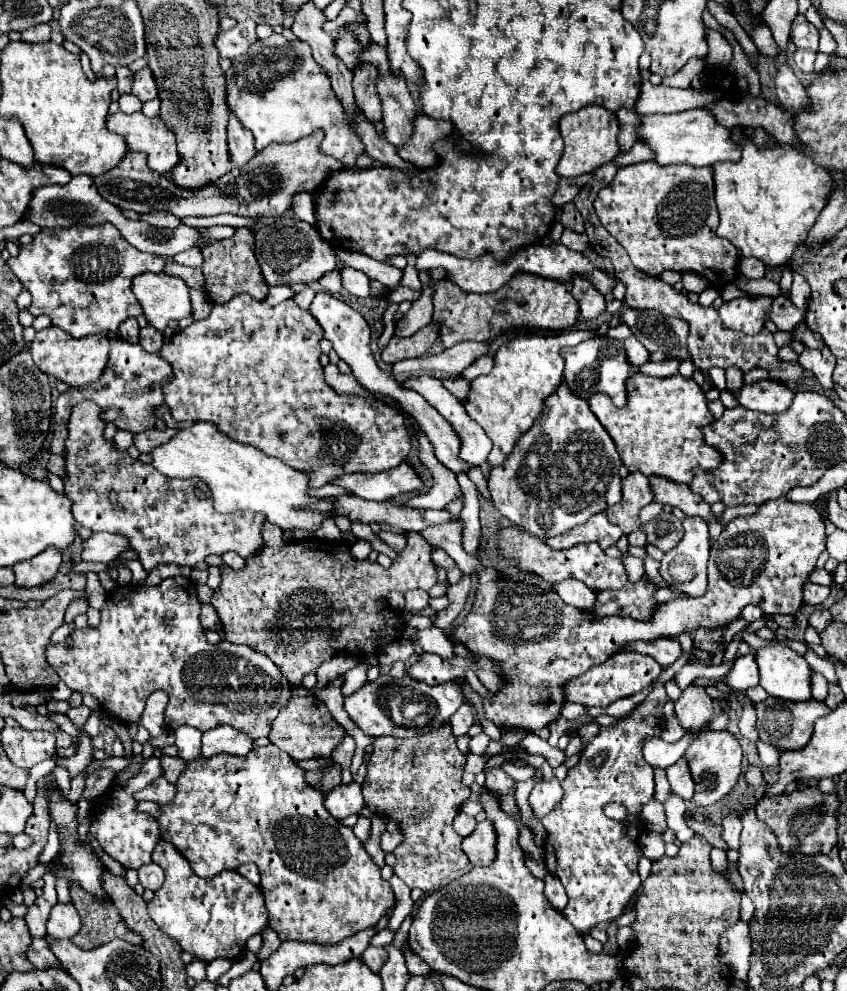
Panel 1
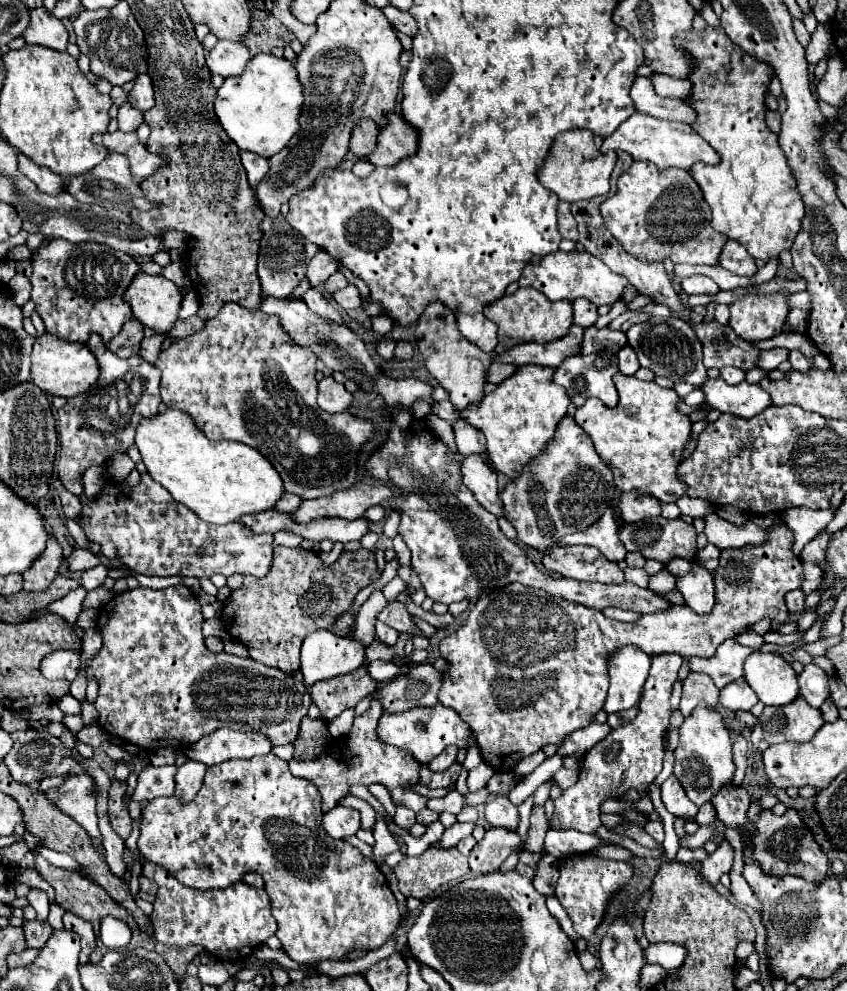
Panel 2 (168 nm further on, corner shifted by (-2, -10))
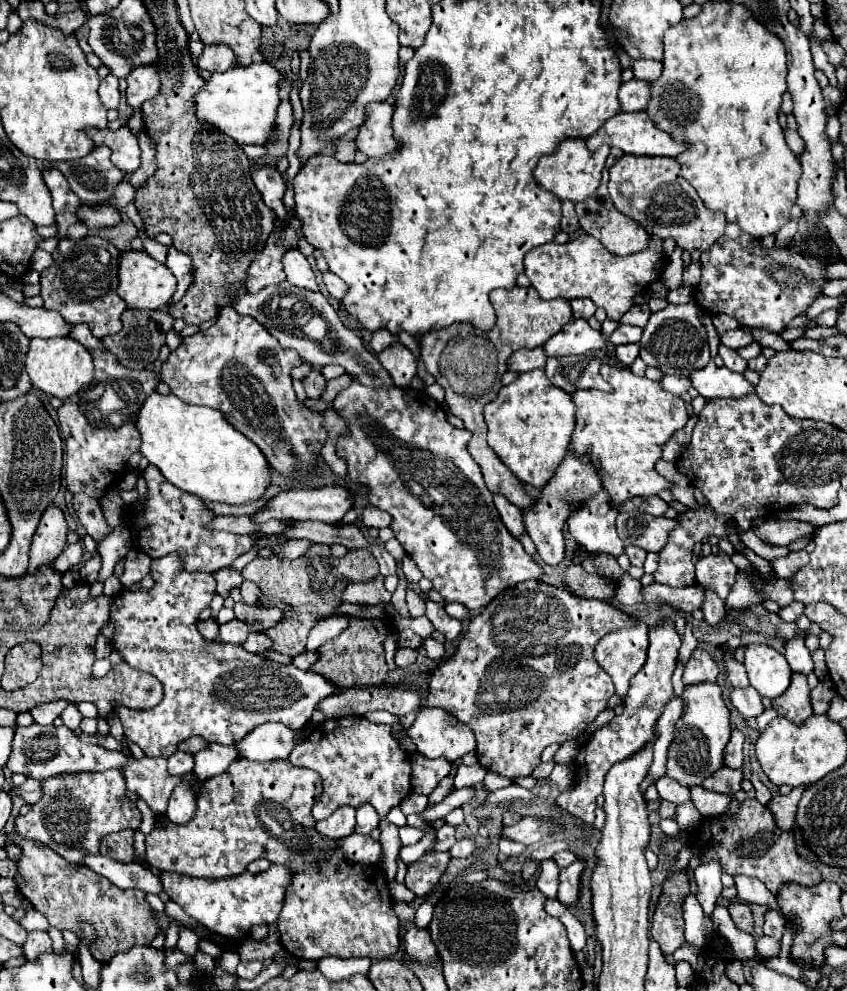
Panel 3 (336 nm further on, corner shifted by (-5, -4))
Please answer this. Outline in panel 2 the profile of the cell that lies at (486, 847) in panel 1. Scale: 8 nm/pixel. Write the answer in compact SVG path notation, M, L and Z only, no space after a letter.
M490 827L480 843L470 853L470 871L472 873L494 873L508 859L510 853L522 847L522 839L516 831L504 827Z

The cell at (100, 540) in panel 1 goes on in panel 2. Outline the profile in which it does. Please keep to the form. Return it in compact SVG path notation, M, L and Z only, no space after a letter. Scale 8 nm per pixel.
M76 549L68 555L68 569L76 571L76 573L86 571L90 567L96 567L96 563L100 563L98 557L92 555L90 551L84 551L84 549Z

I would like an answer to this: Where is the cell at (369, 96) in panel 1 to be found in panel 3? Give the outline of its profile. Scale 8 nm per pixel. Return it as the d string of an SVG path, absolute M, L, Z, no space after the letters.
M351 129L347 135L343 135L337 141L337 155L335 155L335 159L339 159L339 161L353 161L355 153L357 153L357 145L355 145L357 133L359 133L359 129Z

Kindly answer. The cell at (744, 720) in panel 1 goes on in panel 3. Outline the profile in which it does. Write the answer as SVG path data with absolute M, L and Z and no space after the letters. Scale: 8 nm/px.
M737 729L731 733L731 739L725 747L725 765L731 769L743 767L743 733Z

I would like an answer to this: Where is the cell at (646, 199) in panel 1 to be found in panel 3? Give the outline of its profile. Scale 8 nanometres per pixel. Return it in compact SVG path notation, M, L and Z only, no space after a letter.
M623 155L609 169L609 175L609 193L615 209L633 221L639 221L649 235L657 235L661 239L671 237L683 251L703 253L725 233L727 221L723 213L713 213L705 207L691 183L681 175L681 165L677 159Z

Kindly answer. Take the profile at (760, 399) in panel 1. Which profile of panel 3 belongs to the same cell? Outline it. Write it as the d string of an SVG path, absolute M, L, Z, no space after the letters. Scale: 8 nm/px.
M713 361L697 373L691 373L691 383L705 399L739 399L755 393L755 387L741 375L727 367L717 367Z

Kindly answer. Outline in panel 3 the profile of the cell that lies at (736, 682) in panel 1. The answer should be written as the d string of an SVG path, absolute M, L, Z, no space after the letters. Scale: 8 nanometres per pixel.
M739 687L731 691L731 703L737 707L737 711L745 717L757 717L763 713L763 703L761 703L761 695L757 693L757 689L749 687Z

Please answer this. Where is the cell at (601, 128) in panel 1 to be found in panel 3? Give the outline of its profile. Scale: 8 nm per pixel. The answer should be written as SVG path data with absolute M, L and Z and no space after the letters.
M565 139L557 145L557 151L551 157L545 155L545 157L539 159L533 175L547 191L555 193L561 201L579 203L579 201L585 201L587 197L591 197L595 193L595 189L599 187L601 171L605 167L609 151L611 151L611 147L603 145L603 147L599 147L597 151L591 153L587 149L585 139Z

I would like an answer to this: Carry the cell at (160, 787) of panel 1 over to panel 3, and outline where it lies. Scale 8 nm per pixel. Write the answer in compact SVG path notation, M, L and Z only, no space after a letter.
M177 751L177 753L173 753L167 761L169 761L169 765L167 765L167 771L169 771L169 773L183 775L183 773L193 771L193 757L191 757L189 753Z

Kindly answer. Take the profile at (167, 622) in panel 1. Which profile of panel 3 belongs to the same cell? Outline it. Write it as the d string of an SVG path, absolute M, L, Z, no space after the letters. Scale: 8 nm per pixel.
M167 555L155 559L155 585L151 589L139 591L121 591L113 597L109 621L115 629L113 633L113 649L121 655L121 659L141 671L155 675L163 685L163 701L149 711L133 711L125 705L113 703L113 713L123 723L125 737L135 741L147 757L171 757L177 751L177 745L193 735L207 739L209 743L233 745L241 737L245 737L253 727L277 721L291 729L301 729L309 723L315 705L335 693L335 685L323 679L313 671L303 671L293 665L281 665L263 655L255 655L245 651L241 645L217 643L205 639L199 629L199 613L209 607L211 597L215 593L215 577L211 573L187 573L181 567L179 557Z

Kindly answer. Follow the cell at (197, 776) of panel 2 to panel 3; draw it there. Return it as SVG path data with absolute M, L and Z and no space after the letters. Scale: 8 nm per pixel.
M185 773L183 775L183 785L179 785L179 789L173 789L171 801L169 801L169 809L167 809L167 817L173 823L187 823L193 815L195 815L195 793L191 793L191 789L187 789L187 777L195 777L195 781L199 781L199 777L195 773Z

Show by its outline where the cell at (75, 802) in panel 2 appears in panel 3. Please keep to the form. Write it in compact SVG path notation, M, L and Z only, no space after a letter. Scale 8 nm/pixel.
M27 779L21 787L15 787L11 791L11 795L13 793L21 795L29 805L35 805L43 797L43 787L41 787L41 781L39 779Z

